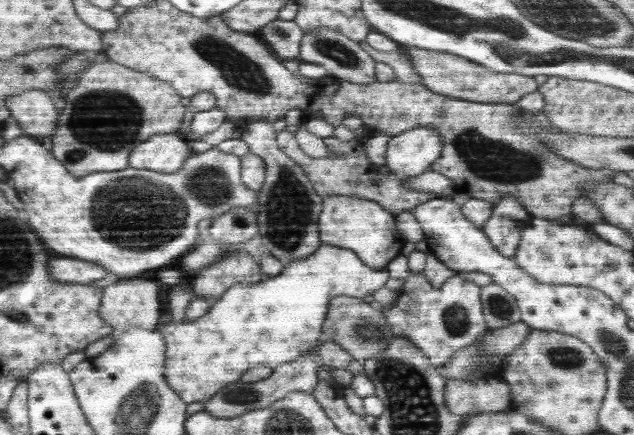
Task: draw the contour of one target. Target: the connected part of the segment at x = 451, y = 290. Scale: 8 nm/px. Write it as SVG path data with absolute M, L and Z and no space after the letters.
M402 253L389 262L386 269L393 278L405 280L403 287L397 290L396 303L381 309L396 336L393 338L405 337L427 356L434 367L448 363L458 350L473 344L487 331L479 295L480 287L475 283L463 281L461 275L457 274L449 277L441 286L433 287L425 279L423 271L411 271L408 259Z

